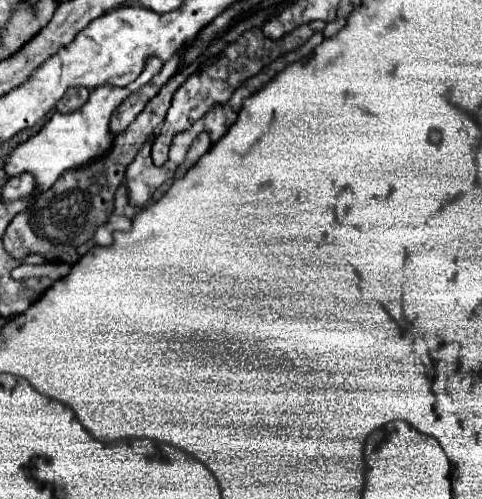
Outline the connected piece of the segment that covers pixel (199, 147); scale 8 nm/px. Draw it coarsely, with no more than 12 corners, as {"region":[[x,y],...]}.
{"region":[[200,133],[190,145],[176,175],[190,169],[208,149],[208,133]]}

